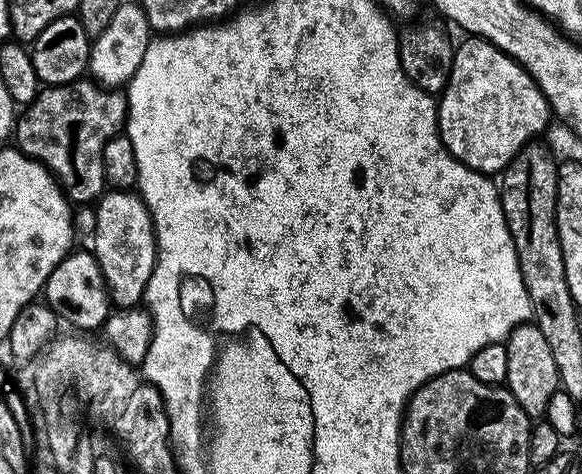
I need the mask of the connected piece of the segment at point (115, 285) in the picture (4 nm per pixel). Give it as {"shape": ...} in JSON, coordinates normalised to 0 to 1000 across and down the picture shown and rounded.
{"shape":[[[191,399],[168,422],[163,441],[160,536],[174,559],[191,637],[204,652],[241,646],[266,557],[266,485],[246,414],[232,399]]]}

